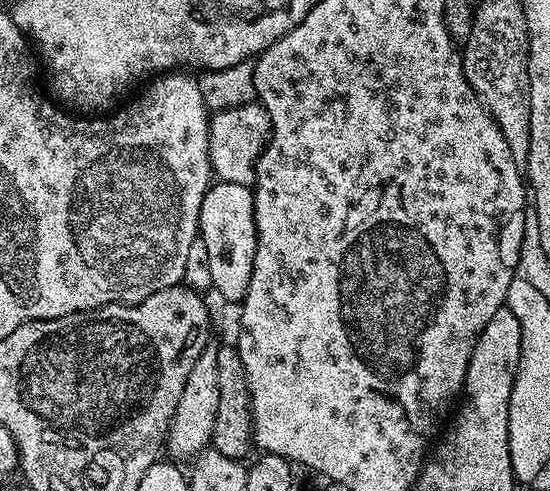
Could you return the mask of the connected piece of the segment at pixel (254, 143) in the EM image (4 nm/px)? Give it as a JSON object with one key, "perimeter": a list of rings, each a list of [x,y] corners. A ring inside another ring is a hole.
{"perimeter":[[[256,101],[213,112],[209,118],[208,134],[208,154],[211,157],[213,174],[224,182],[253,186],[256,161],[267,144],[271,127],[269,113]]]}

